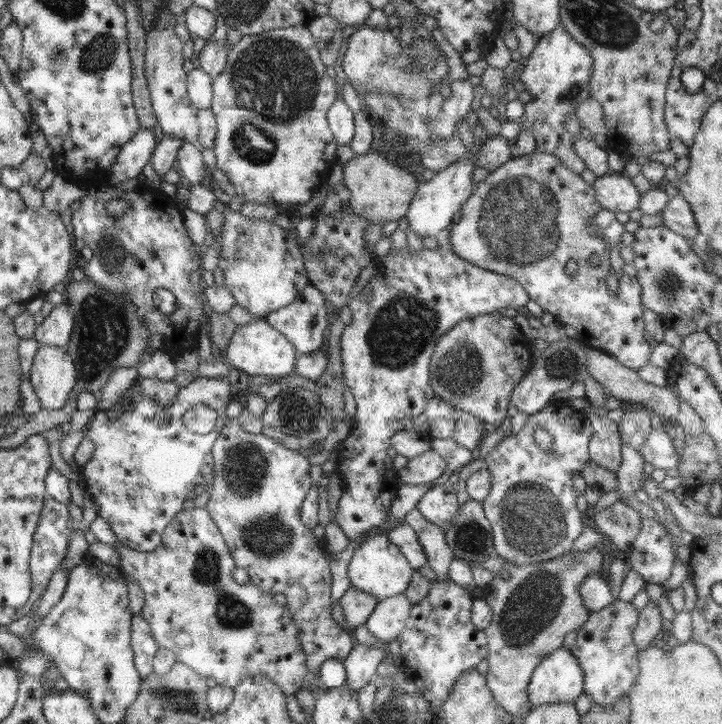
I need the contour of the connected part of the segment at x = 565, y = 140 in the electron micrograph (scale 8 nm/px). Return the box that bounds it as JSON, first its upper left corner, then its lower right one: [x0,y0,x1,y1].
[518,25,593,172]

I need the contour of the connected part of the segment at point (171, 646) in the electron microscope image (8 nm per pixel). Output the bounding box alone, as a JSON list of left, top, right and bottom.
[114,507,310,697]

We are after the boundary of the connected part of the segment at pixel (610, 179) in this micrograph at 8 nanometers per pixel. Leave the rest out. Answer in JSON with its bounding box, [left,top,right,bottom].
[593,173,641,213]

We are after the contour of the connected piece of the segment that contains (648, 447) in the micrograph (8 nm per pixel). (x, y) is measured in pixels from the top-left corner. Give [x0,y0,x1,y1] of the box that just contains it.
[639,429,680,471]

